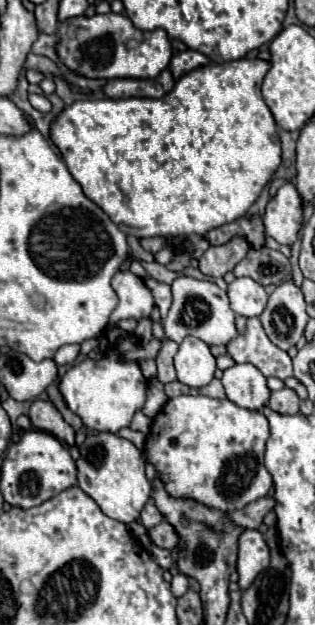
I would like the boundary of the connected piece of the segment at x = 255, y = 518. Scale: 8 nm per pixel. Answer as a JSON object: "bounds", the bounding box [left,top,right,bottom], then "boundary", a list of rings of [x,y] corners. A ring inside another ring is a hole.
{"bounds":[228,497,274,529],"boundary":[[[262,497],[250,505],[246,505],[242,511],[232,511],[228,513],[228,521],[236,527],[242,527],[242,529],[258,529],[264,515],[268,511],[272,511],[274,507],[274,499],[272,497]]]}

